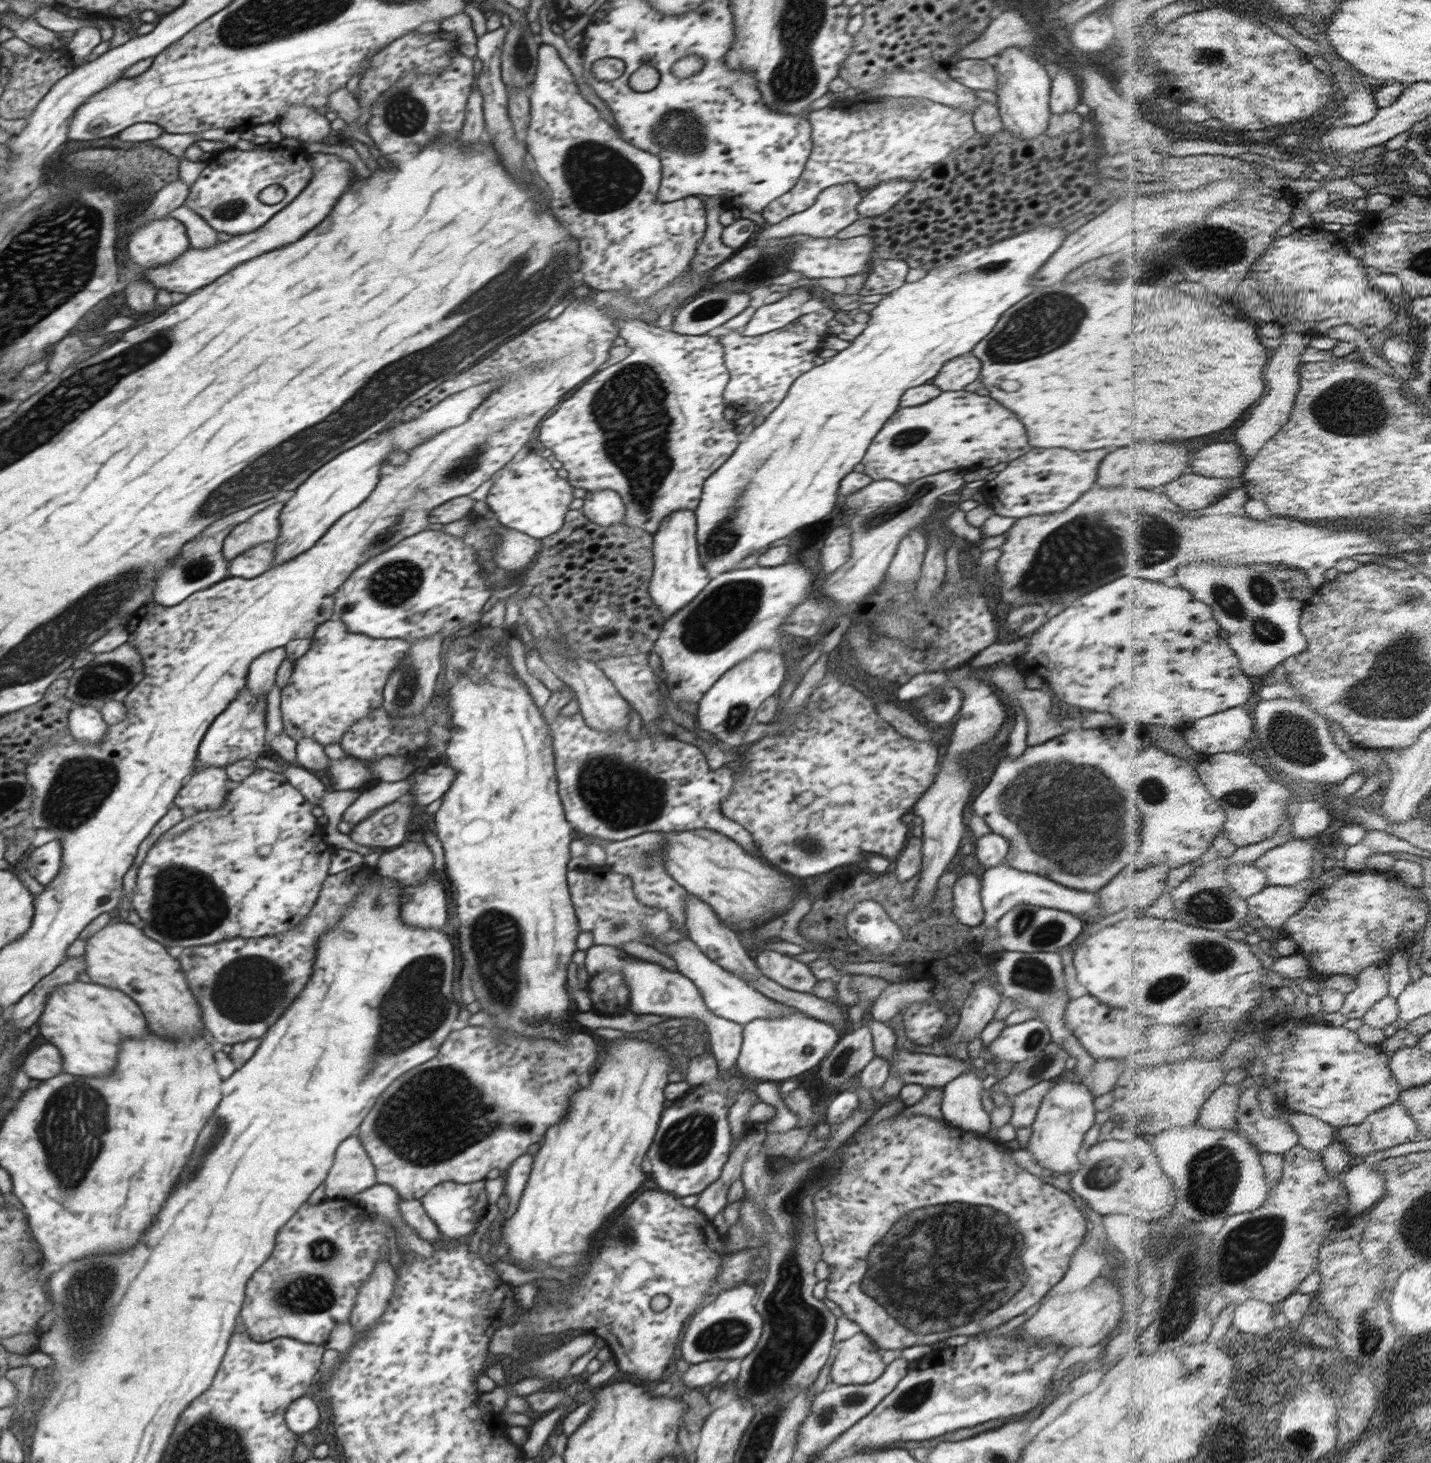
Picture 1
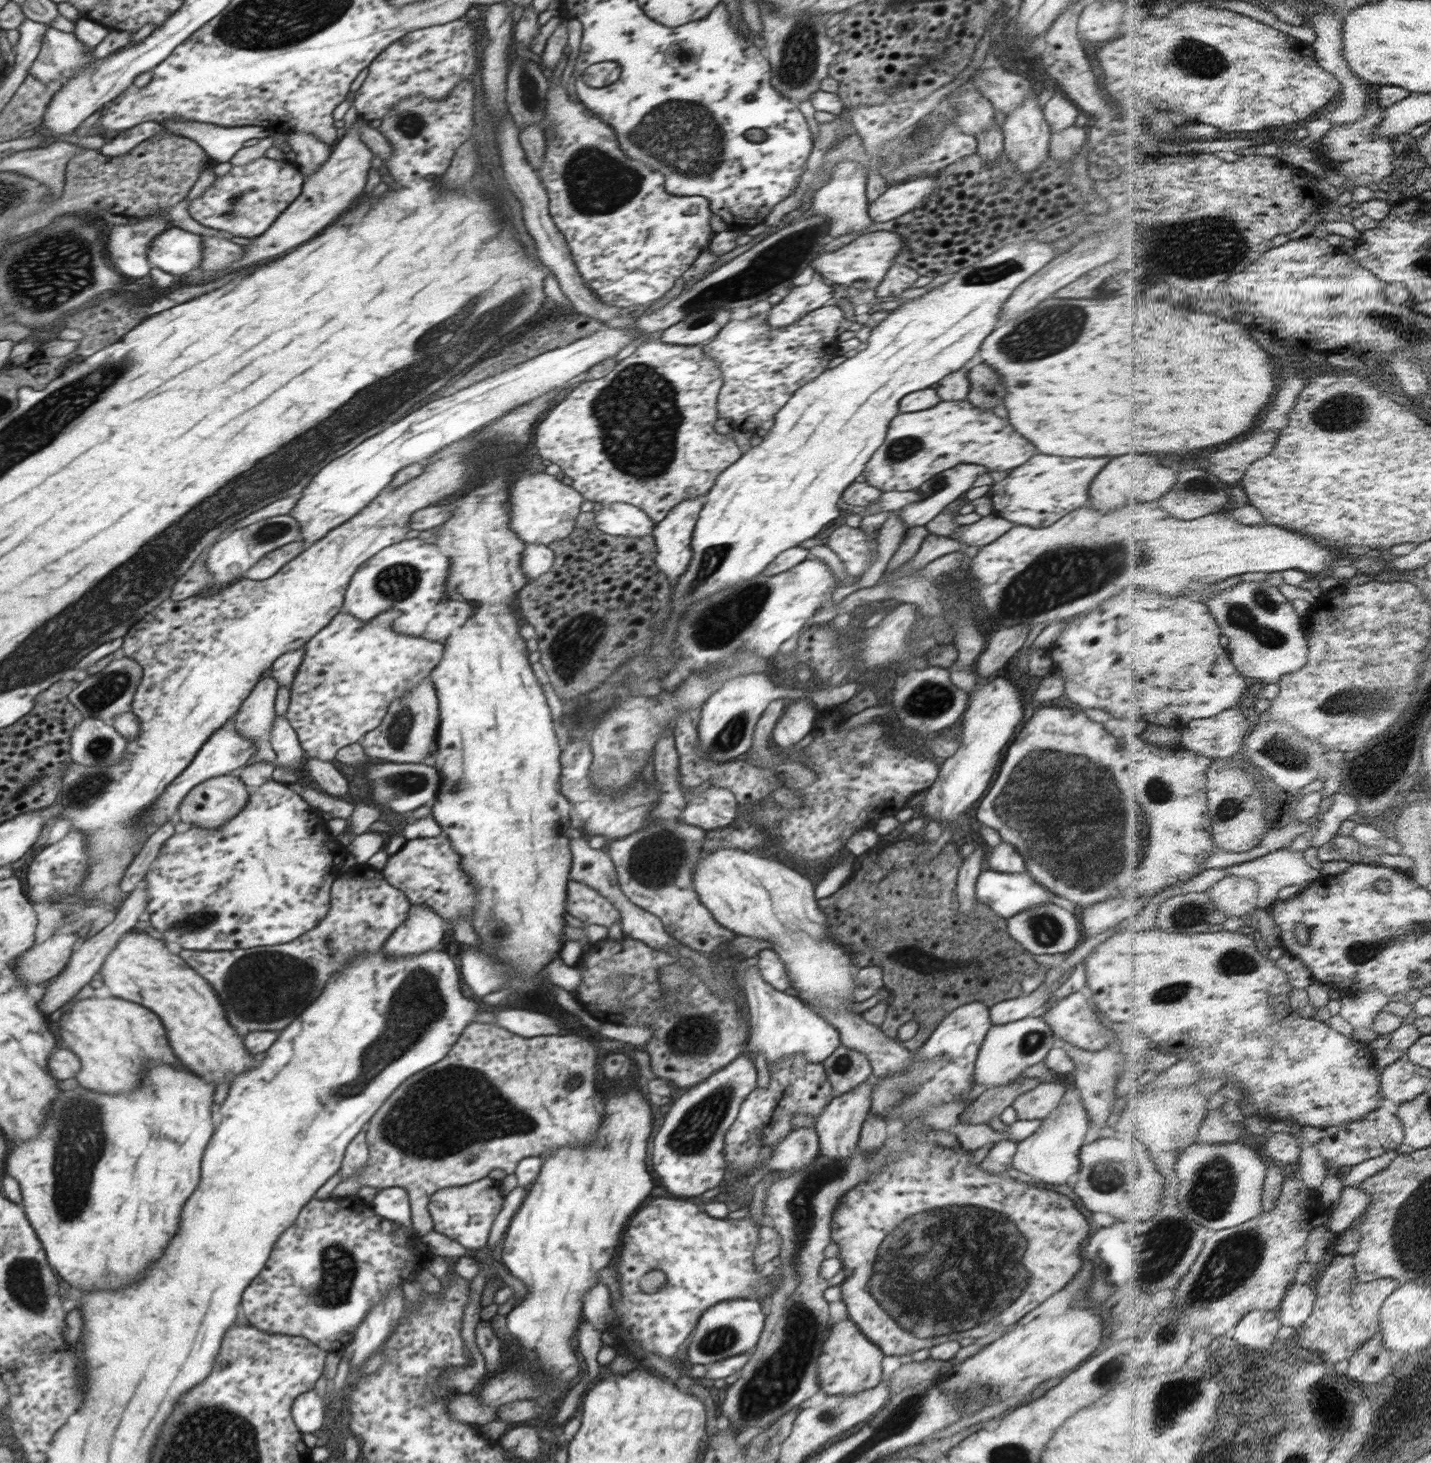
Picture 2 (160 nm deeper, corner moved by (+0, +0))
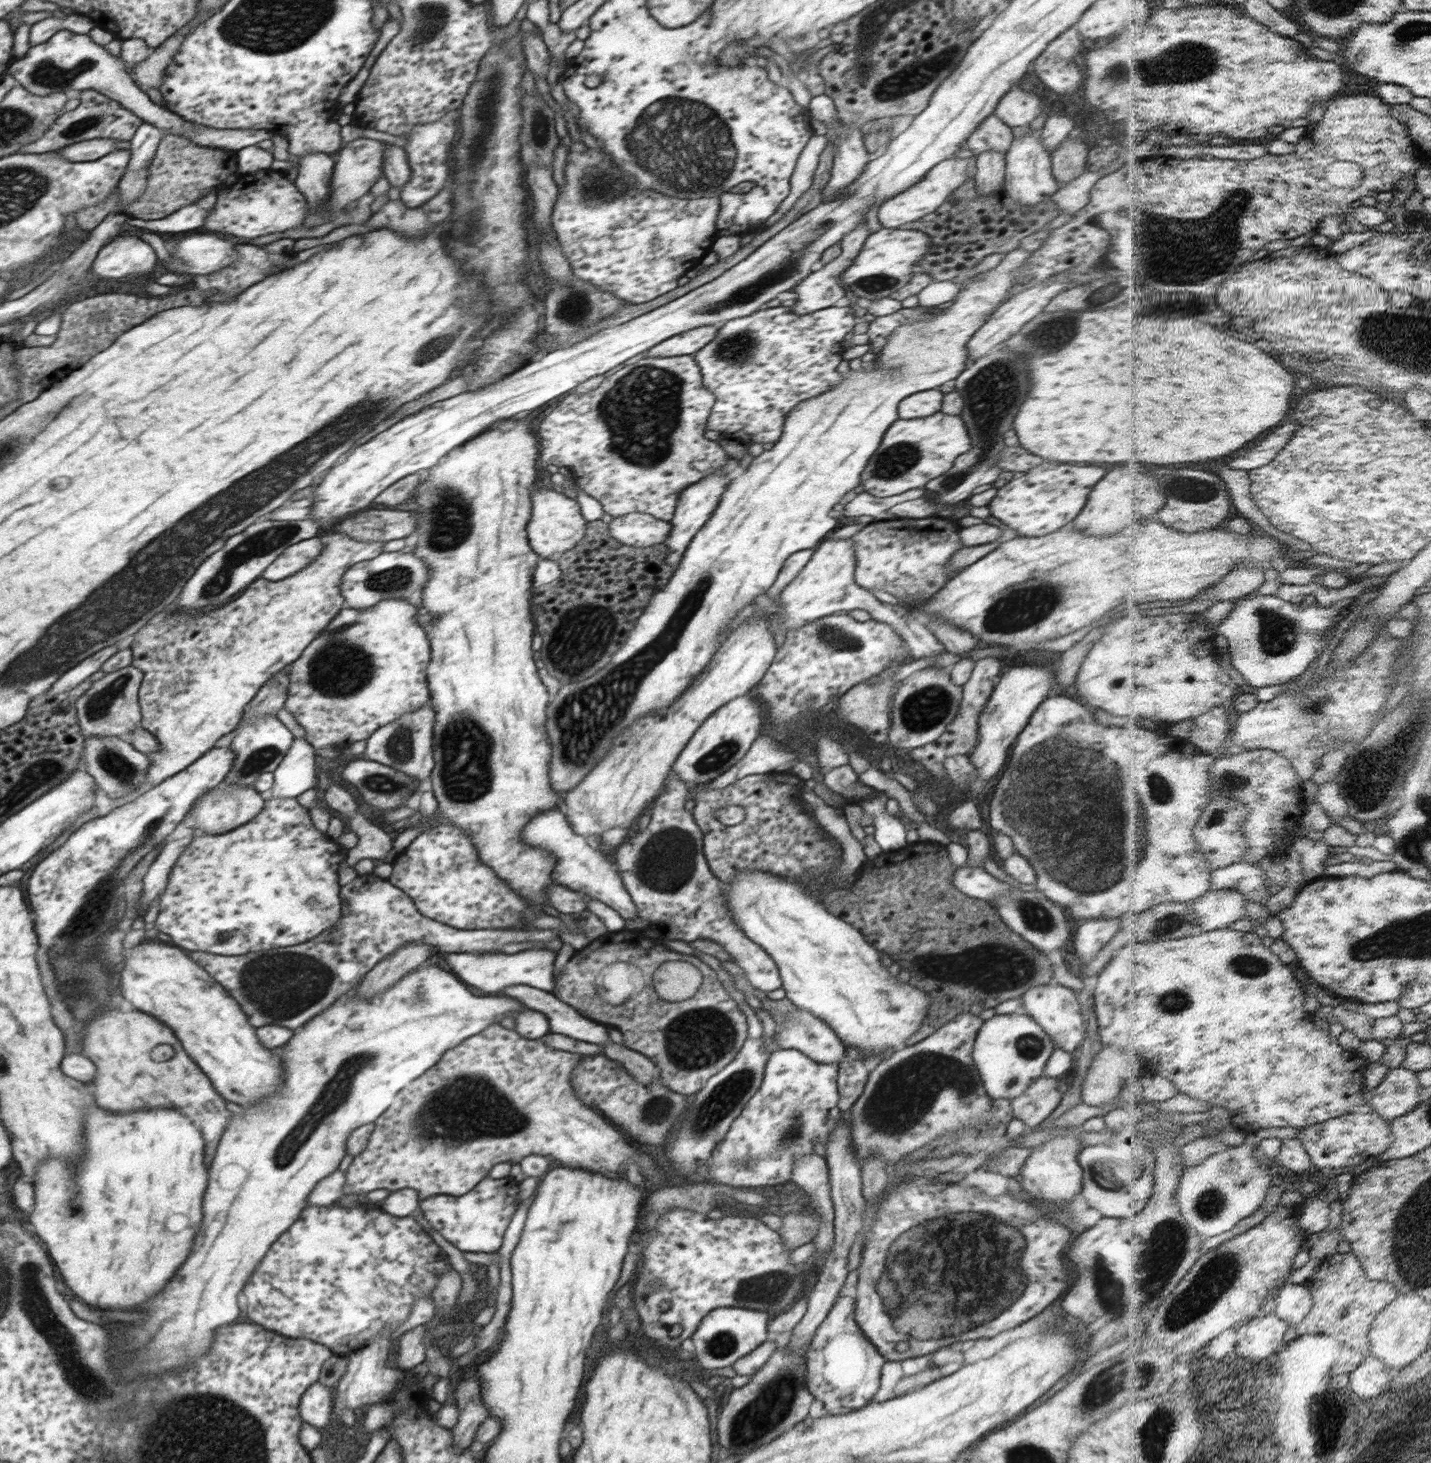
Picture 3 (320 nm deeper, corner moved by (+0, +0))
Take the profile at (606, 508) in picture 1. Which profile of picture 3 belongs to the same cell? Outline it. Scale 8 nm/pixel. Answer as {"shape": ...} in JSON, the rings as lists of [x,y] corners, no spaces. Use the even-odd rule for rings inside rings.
{"shape":[[[631,512],[614,518],[608,524],[608,530],[612,538],[622,544],[648,548],[665,542],[671,531],[671,522],[658,520],[646,513]]]}

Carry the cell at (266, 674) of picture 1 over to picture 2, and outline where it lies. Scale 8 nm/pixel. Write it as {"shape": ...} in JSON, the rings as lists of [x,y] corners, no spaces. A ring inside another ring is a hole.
{"shape":[[[267,670],[234,716],[237,732],[249,738],[255,746],[255,753],[247,764],[274,763],[276,760],[277,754],[272,748],[271,732],[277,716],[274,711],[274,700],[278,688],[279,684]]]}

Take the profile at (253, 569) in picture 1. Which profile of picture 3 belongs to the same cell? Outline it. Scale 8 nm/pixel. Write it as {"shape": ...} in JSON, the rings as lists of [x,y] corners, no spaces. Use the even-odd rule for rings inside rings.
{"shape":[[[320,537],[303,540],[289,546],[262,574],[262,578],[278,581],[290,577],[294,572],[306,568],[324,548]]]}

